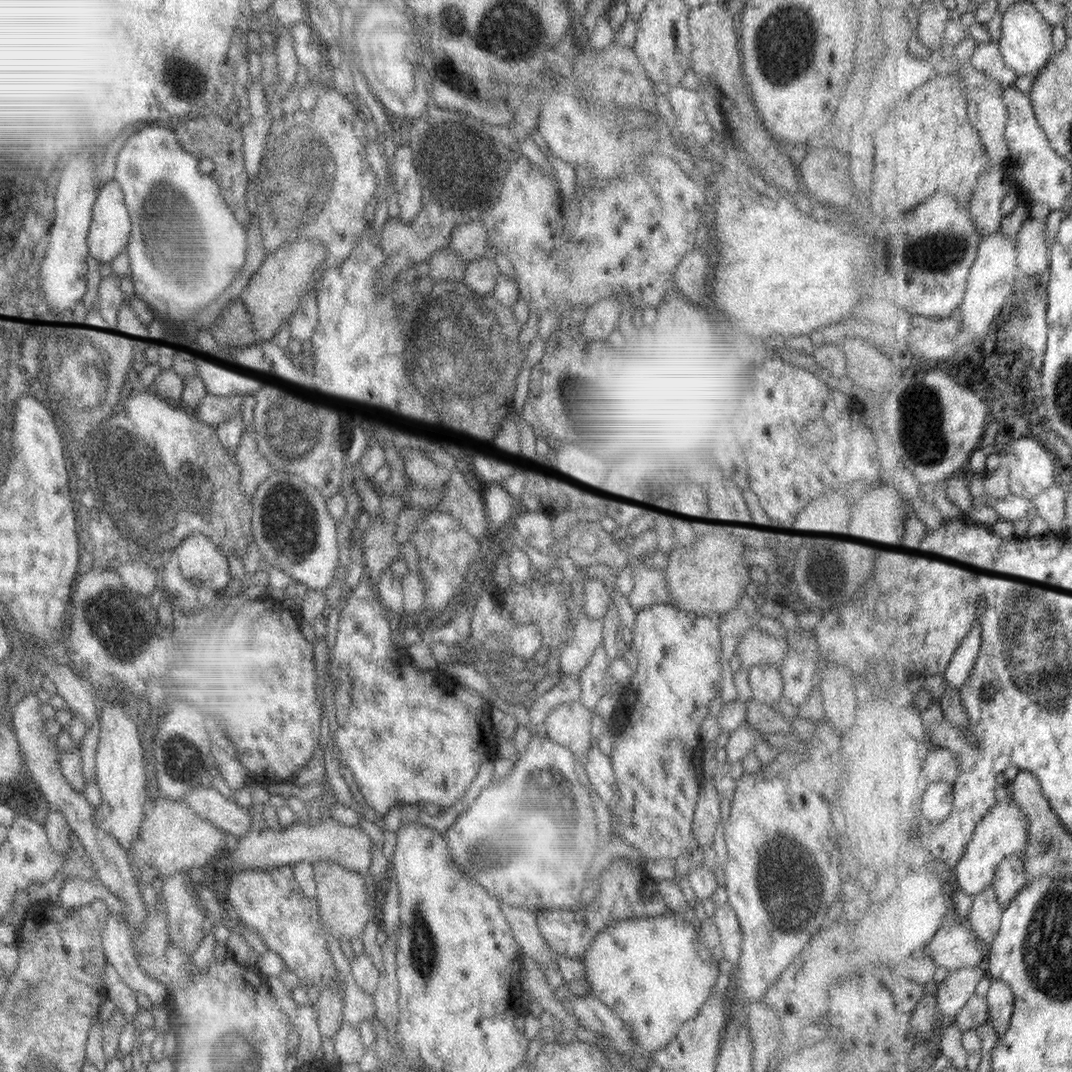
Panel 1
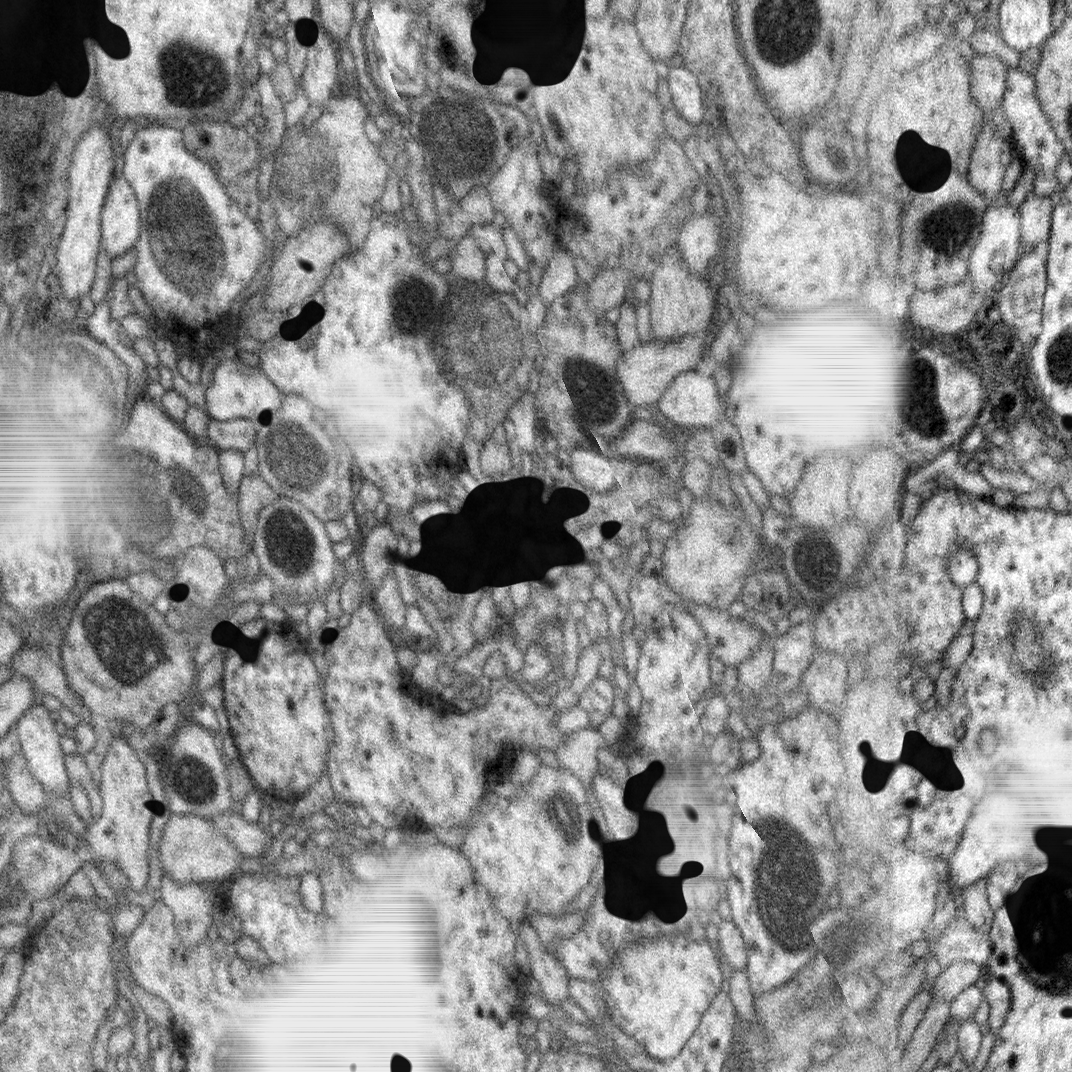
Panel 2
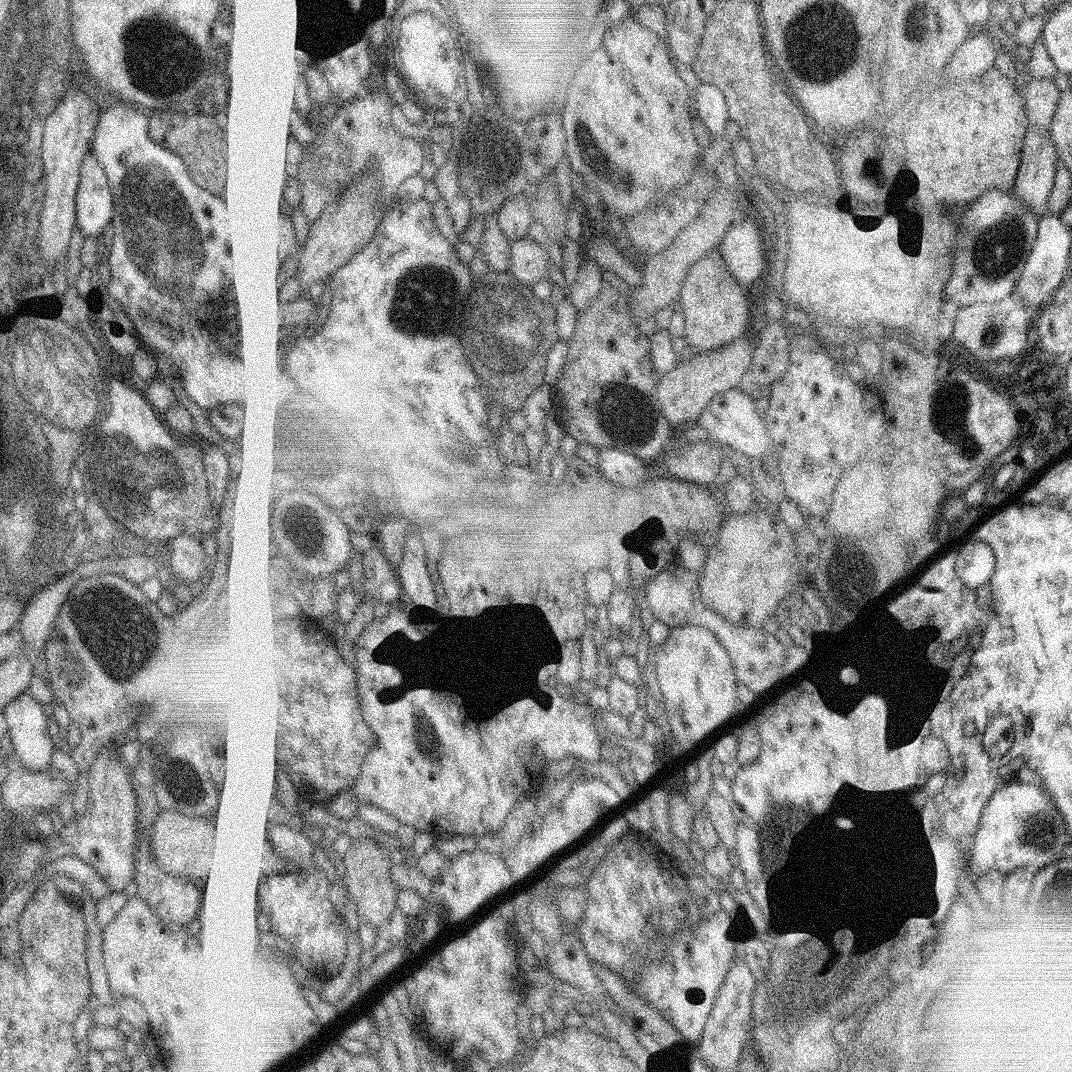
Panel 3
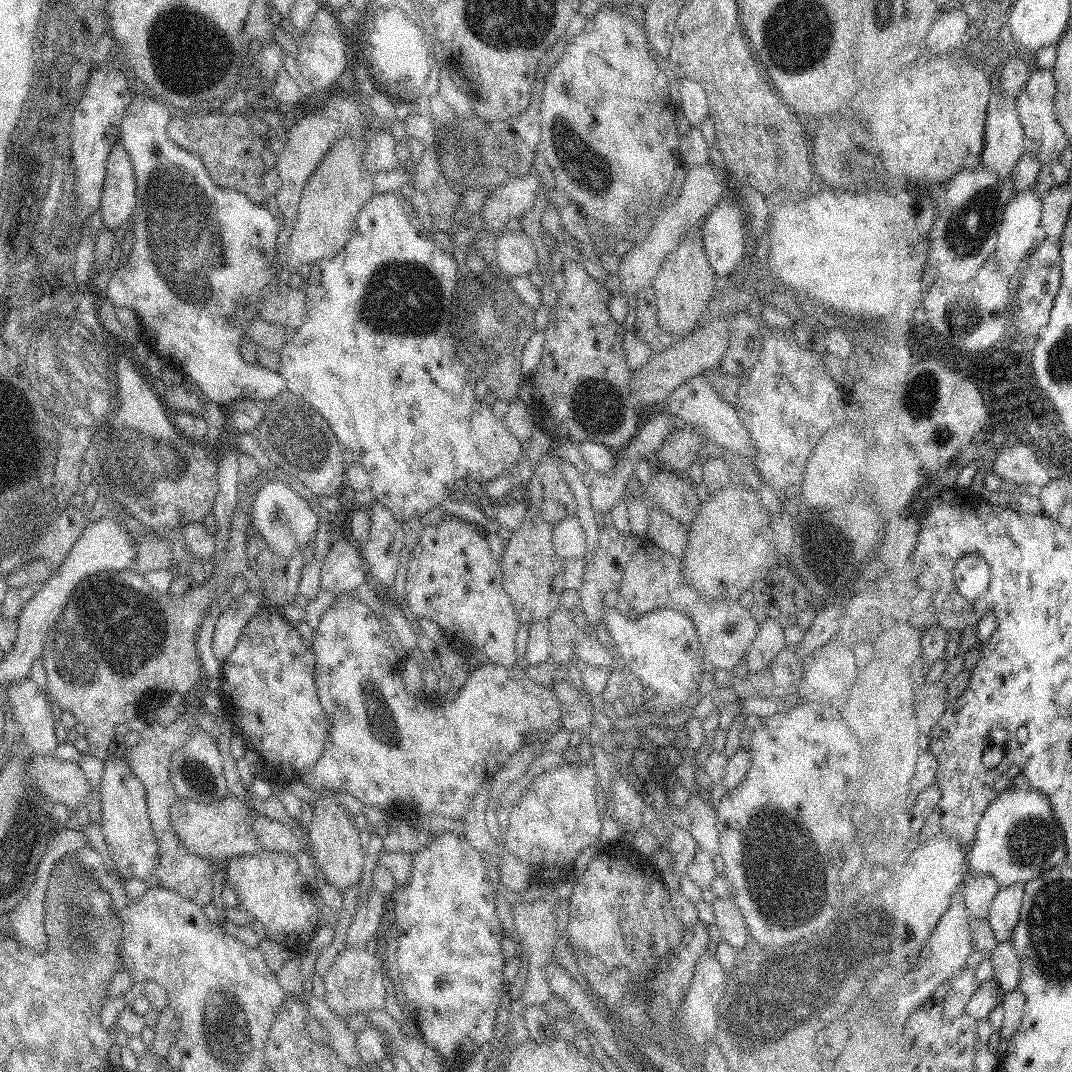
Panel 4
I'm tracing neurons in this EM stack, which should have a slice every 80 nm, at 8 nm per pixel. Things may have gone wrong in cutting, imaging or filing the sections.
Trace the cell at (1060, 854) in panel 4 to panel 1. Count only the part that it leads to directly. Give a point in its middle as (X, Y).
(1005, 832)

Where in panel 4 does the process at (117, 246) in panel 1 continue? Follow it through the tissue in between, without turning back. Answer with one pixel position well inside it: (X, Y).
(117, 203)

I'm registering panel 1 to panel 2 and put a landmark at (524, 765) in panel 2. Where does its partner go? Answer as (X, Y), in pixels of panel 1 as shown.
(521, 741)

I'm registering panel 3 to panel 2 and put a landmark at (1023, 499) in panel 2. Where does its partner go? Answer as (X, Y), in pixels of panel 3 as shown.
(1037, 500)

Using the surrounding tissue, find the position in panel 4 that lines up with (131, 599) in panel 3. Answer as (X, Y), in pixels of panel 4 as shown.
(136, 594)

